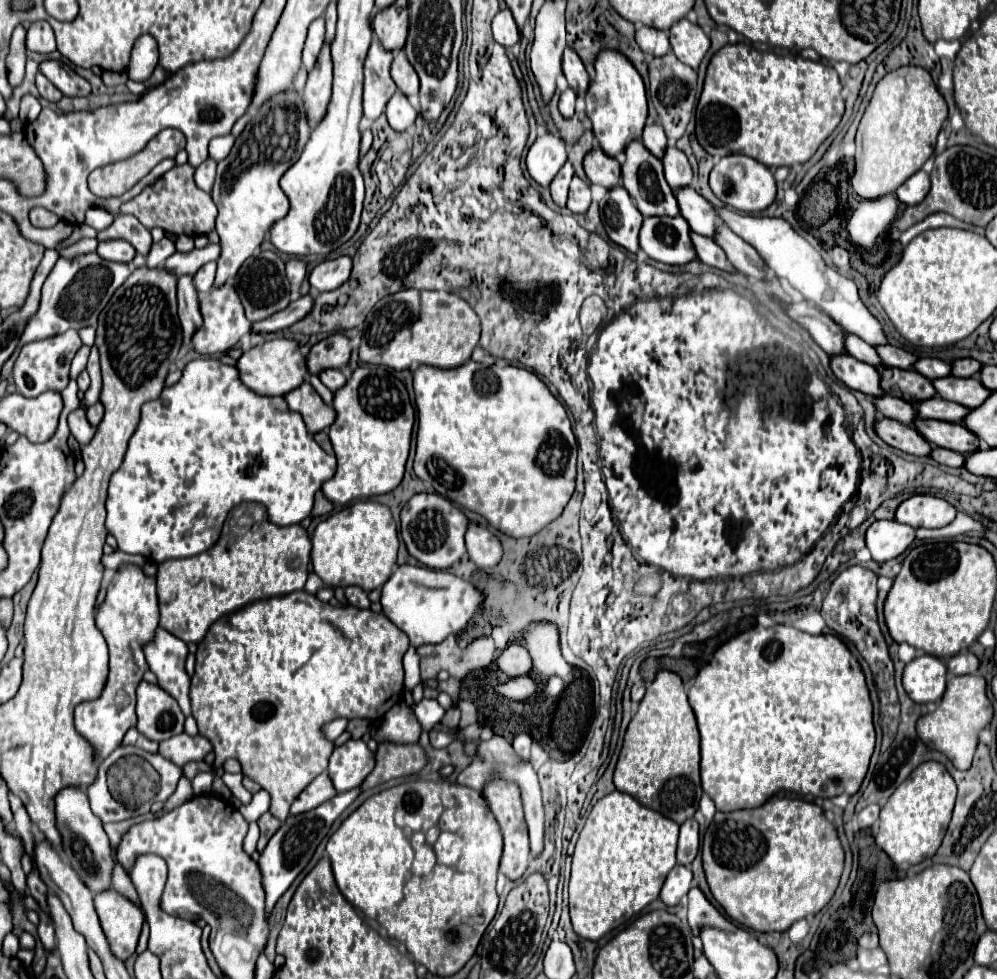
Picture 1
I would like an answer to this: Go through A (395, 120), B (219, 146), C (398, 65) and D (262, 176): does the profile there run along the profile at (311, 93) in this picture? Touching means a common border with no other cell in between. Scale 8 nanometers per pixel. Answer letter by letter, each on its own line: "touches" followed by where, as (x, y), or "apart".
A: apart
B: apart
C: apart
D: touches (305, 111)

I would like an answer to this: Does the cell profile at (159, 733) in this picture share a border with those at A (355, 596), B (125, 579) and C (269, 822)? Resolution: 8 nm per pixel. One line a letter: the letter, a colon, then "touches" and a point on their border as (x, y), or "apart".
A: apart
B: touches (135, 702)
C: apart

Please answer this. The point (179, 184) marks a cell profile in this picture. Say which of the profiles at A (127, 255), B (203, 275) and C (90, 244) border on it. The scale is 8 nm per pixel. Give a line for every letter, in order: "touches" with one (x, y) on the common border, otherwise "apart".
A: apart
B: apart
C: apart

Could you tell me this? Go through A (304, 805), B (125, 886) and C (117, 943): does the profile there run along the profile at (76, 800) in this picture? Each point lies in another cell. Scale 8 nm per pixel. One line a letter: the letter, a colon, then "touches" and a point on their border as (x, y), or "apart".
A: apart
B: touches (112, 874)
C: touches (102, 891)

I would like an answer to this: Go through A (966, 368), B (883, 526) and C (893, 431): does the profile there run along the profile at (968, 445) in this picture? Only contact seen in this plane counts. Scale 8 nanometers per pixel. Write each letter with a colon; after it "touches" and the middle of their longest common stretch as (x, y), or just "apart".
A: apart
B: apart
C: touches (922, 434)

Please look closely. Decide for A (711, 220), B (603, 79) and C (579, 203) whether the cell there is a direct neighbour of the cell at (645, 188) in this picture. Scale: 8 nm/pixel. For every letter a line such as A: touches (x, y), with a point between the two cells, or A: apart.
A: touches (676, 202)
B: touches (629, 141)
C: apart

